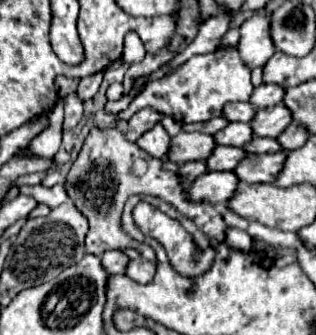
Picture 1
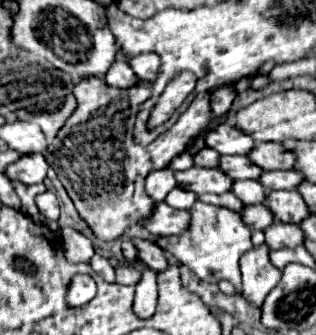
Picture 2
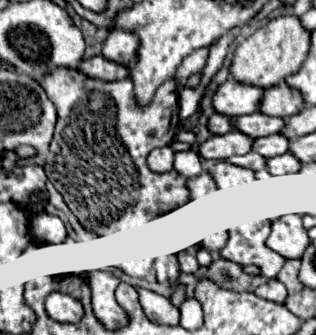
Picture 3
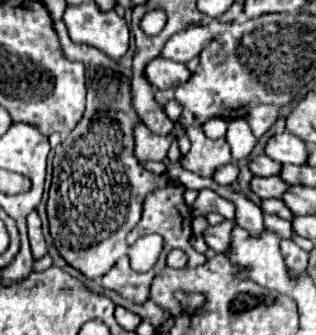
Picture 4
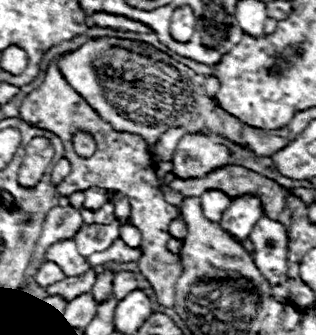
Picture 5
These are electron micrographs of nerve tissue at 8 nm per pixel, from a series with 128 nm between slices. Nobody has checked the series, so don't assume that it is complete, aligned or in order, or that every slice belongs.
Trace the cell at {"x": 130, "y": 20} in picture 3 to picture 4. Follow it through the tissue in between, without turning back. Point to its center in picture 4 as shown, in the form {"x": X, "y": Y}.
{"x": 270, "y": 61}

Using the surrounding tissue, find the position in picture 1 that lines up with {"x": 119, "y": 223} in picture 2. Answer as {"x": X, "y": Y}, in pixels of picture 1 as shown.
{"x": 119, "y": 118}

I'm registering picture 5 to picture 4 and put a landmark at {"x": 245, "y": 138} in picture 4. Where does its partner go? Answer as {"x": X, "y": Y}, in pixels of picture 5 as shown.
{"x": 162, "y": 259}

